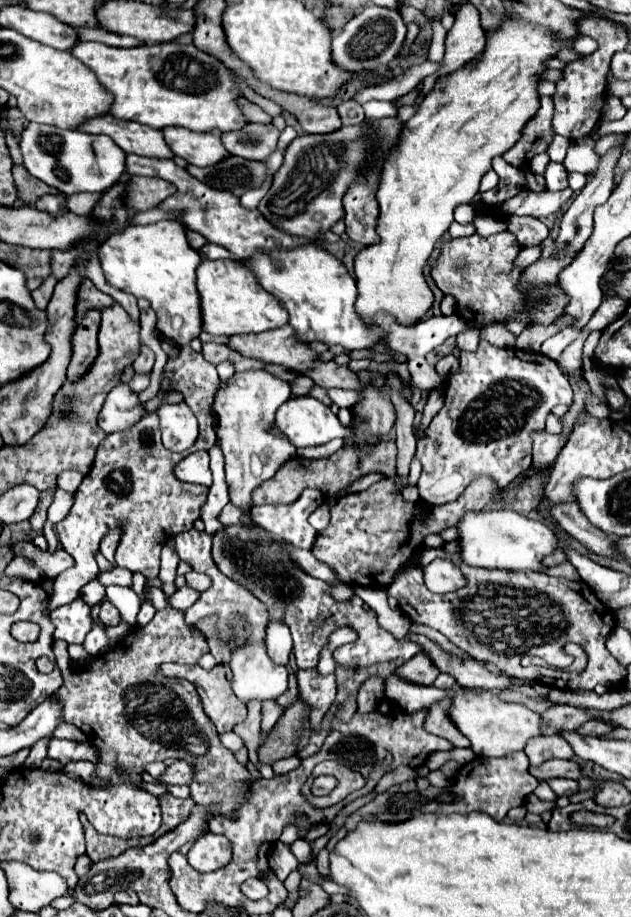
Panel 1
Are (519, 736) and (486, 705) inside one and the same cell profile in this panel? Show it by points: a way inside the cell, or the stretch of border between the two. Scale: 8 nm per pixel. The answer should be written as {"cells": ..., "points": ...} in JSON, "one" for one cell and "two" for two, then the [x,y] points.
{"cells":"one","points":[[502,722]]}

